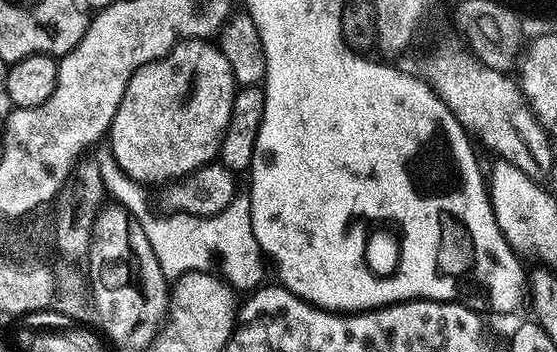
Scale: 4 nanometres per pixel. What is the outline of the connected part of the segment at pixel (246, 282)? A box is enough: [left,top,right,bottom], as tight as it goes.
[95,149,267,293]

